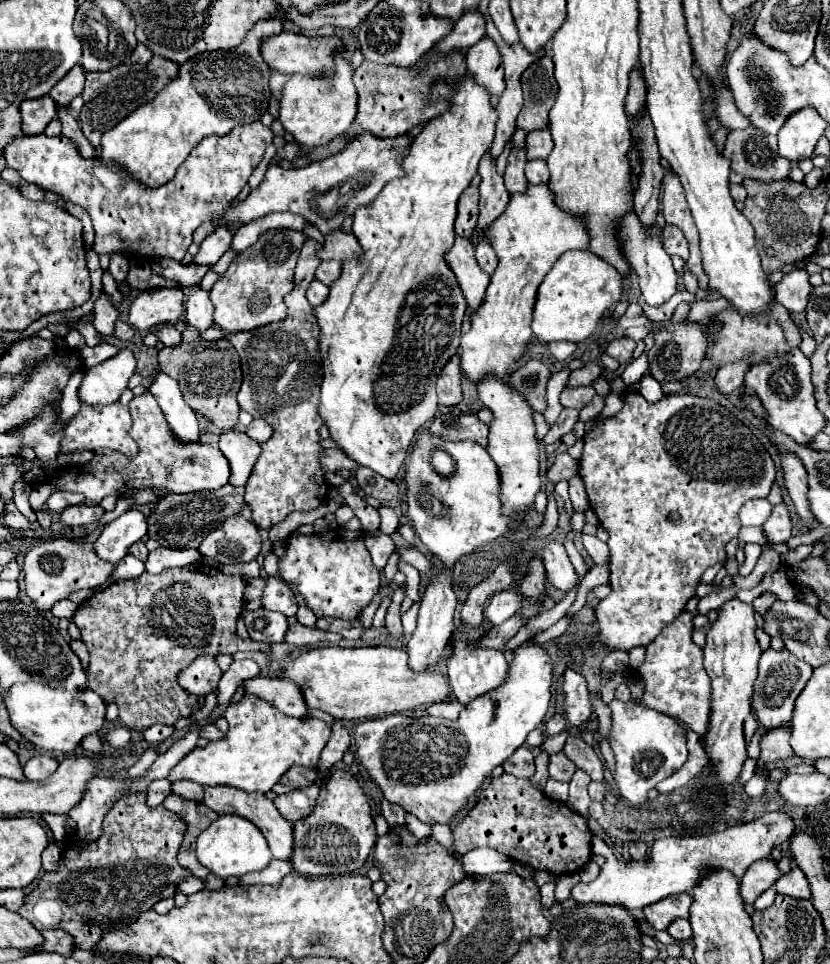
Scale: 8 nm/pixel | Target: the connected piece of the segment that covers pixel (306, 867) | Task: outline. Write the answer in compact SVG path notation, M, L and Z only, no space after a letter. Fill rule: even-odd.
M336 770L328 784L320 790L312 814L294 824L292 864L298 874L308 878L350 874L364 866L374 844L376 828L364 790L352 774L346 770Z

